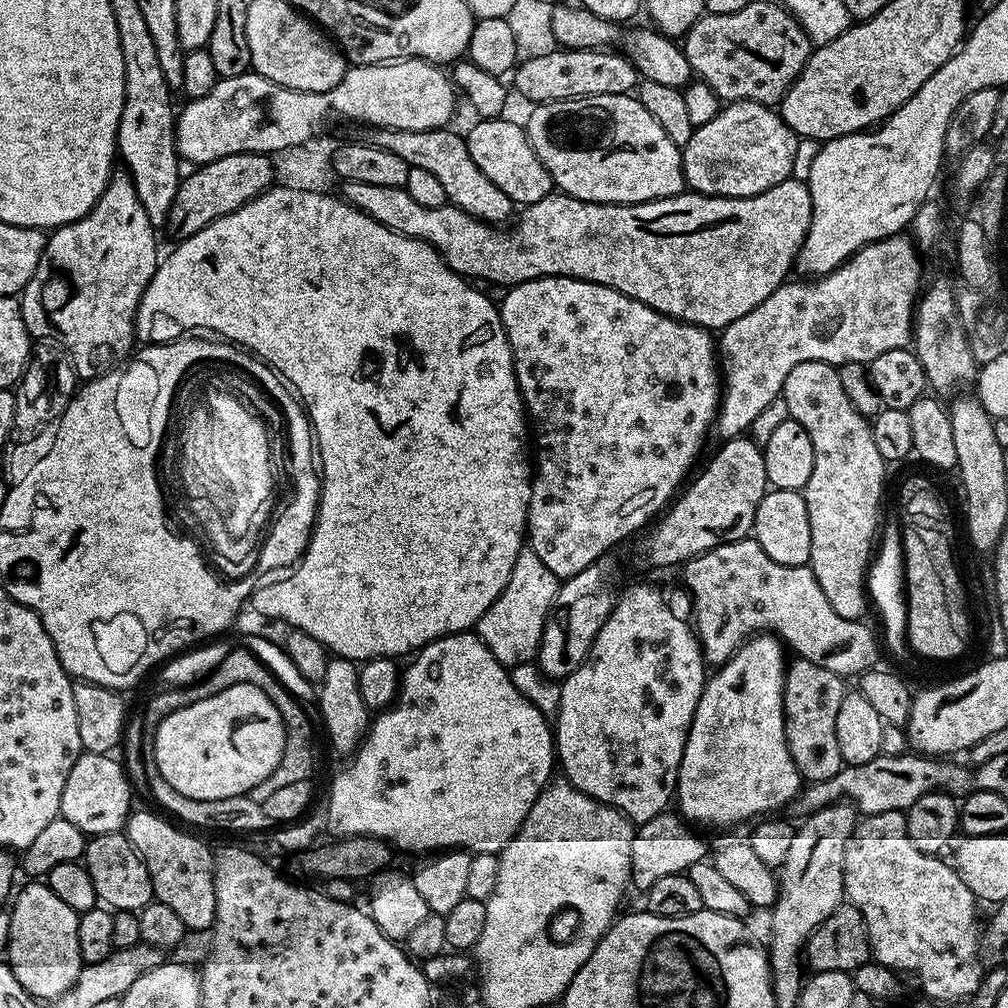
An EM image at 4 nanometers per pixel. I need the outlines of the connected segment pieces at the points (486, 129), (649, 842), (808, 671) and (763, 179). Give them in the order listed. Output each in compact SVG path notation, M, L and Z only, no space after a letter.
M477 119L476 125L466 132L468 149L478 170L482 170L482 174L486 174L486 178L490 178L490 182L494 182L494 186L498 186L498 190L502 190L502 194L506 194L513 205L527 206L553 195L554 185L546 166L542 166L538 154L534 154L527 131L508 119Z
M672 810L662 811L650 821L639 825L631 844L631 885L640 889L640 892L647 892L654 886L654 882L667 876L687 873L694 862L705 859L709 855L708 848L703 838L691 830L696 831Z
M793 659L784 673L784 729L796 769L805 781L834 778L842 767L838 750L835 722L838 706L846 693L845 681L809 660Z
M733 100L725 103L717 116L710 119L710 122L706 122L705 125L693 127L690 142L686 142L686 146L682 149L684 183L691 191L700 192L703 196L757 196L766 191L767 188L772 188L774 185L780 184L783 180L787 180L791 177L797 143L798 137L796 132L790 130L790 126L786 126L786 122L775 107L759 104L758 102L750 102L749 100Z

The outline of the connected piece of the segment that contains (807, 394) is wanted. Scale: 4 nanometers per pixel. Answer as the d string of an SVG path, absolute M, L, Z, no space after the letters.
M802 362L798 366L794 366L790 370L790 374L786 374L782 399L788 407L789 417L800 423L802 430L806 430L806 434L810 434L810 442L814 446L814 470L810 474L810 482L806 482L806 486L802 489L804 501L810 514L810 538L812 539L810 567L812 573L814 578L818 578L818 586L822 586L822 594L826 594L826 598L830 598L830 606L834 606L834 610L838 610L838 614L842 614L842 618L861 619L865 615L863 612L870 608L870 600L866 595L866 577L869 573L870 561L874 556L874 538L872 542L872 535L875 537L878 532L876 515L880 512L880 495L884 492L884 468L886 468L886 462L882 458L882 454L878 454L878 446L874 446L871 423L862 414L858 414L858 410L854 410L854 406L850 406L850 398L846 398L846 390L842 390L839 371L833 365L823 364L822 362Z

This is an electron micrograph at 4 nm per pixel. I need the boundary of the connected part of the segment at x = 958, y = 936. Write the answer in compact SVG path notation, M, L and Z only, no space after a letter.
M887 812L886 814L874 814L873 816L864 816L856 825L856 830L849 840L848 849L845 856L845 872L844 872L844 894L847 903L854 905L862 914L864 924L868 928L868 940L870 943L870 952L874 957L875 963L885 964L887 968L900 972L913 972L920 979L920 988L924 991L923 995L927 999L943 1002L943 1000L960 1000L967 1001L969 996L975 995L980 989L980 983L984 981L986 971L985 965L980 965L980 948L982 952L982 936L978 934L978 901L970 890L970 886L966 886L966 882L962 882L959 871L951 863L948 864L936 854L929 854L918 850L918 846L914 846L914 842L910 838L910 834L906 830L906 822L904 821L904 812Z

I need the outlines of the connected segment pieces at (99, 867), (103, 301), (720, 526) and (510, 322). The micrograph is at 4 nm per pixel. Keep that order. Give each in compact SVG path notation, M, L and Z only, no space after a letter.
M123 831L91 837L84 845L82 861L94 882L97 901L116 912L139 913L141 908L153 903L152 879Z
M116 170L108 179L106 190L102 190L102 198L94 202L92 209L81 220L63 224L47 237L38 270L34 270L19 297L20 313L29 337L36 339L37 336L40 342L51 341L48 340L51 336L57 340L55 343L72 361L72 369L81 381L105 376L133 355L132 344L137 343L136 311L150 278L154 278L158 263L156 236L157 229L152 227L146 206L142 206L138 198L138 190L134 190L130 174L127 170Z
M742 435L735 440L725 440L719 446L721 448L713 454L712 461L701 470L700 477L696 481L693 479L679 493L678 499L667 509L666 516L661 515L655 521L656 529L636 552L638 567L683 566L703 552L745 539L755 529L758 506L770 488L761 445Z
M539 276L536 280L511 285L506 300L498 307L500 321L510 342L512 365L516 371L520 396L524 400L527 419L534 429L534 444L536 440L526 540L534 554L542 558L542 563L557 578L567 578L586 570L596 560L608 554L619 540L638 531L648 519L651 521L689 479L688 471L691 470L708 432L710 436L710 429L715 425L720 410L722 368L718 363L718 344L709 329L670 318L610 286L602 286L589 280L576 280L573 276Z

